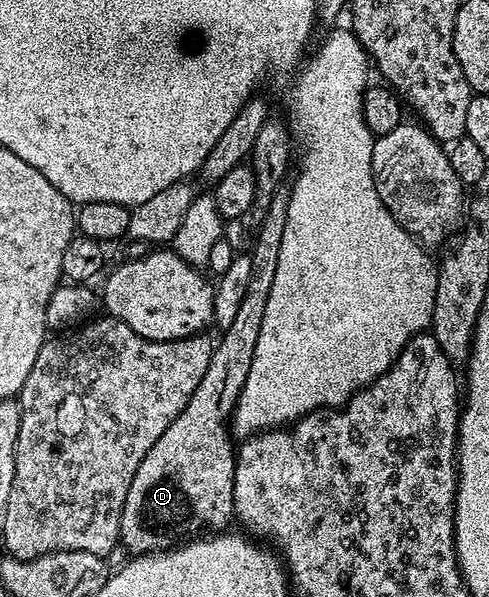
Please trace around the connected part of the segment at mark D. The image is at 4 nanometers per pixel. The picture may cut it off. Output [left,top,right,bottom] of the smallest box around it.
[119,195,287,555]

